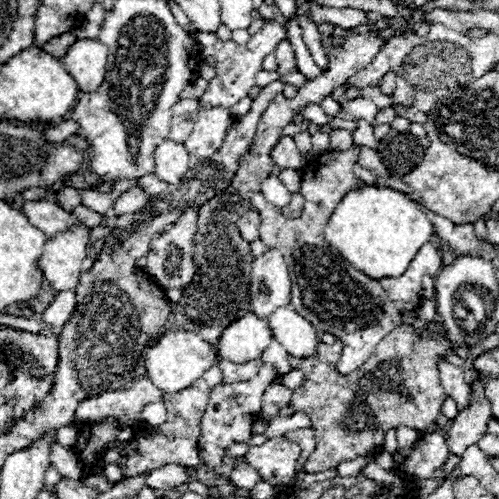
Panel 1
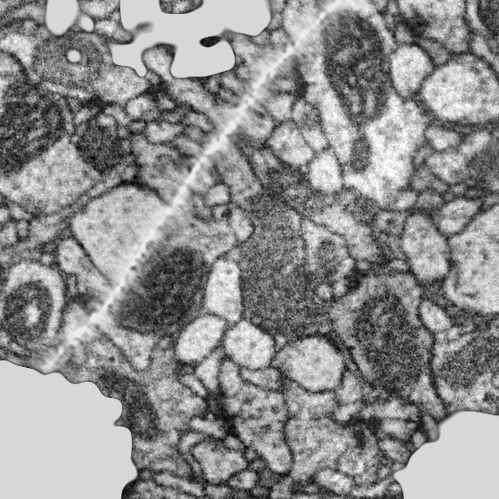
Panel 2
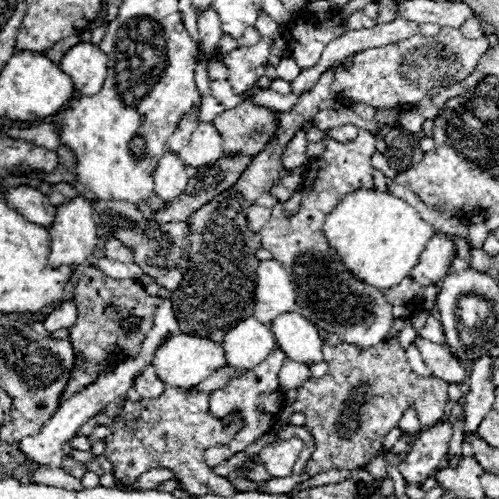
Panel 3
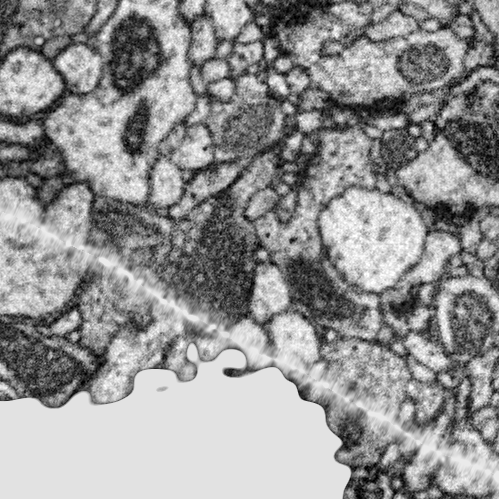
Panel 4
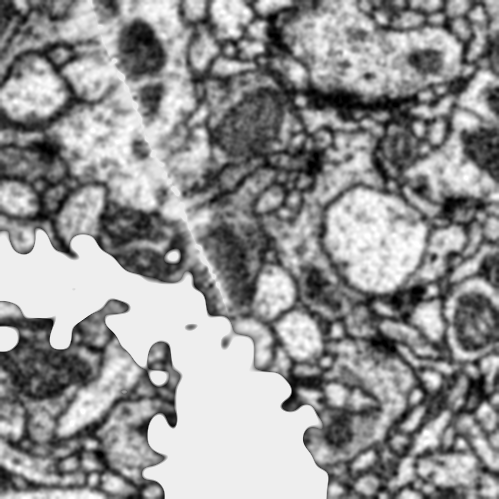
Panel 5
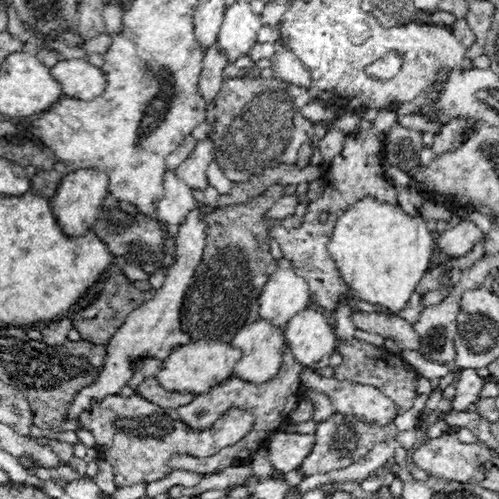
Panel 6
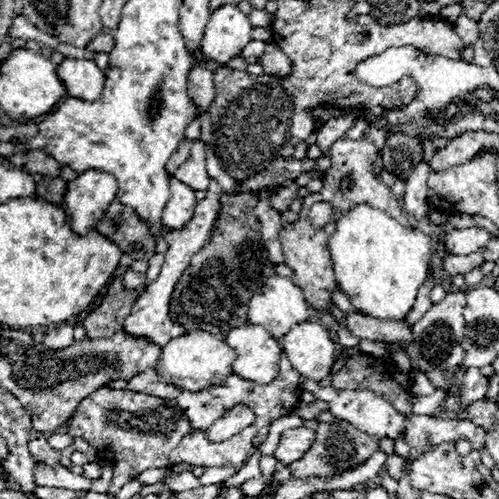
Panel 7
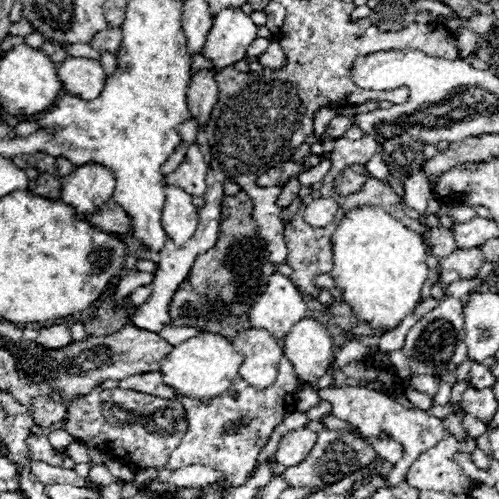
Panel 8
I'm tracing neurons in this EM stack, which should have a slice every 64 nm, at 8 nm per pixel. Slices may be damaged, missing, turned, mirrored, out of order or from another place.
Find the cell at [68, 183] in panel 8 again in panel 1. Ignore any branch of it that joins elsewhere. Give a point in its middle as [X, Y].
[61, 259]

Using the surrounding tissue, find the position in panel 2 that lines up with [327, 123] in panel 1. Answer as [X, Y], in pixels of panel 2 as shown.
[174, 119]

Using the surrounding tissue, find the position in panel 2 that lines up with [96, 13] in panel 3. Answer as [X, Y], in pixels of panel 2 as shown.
[399, 17]

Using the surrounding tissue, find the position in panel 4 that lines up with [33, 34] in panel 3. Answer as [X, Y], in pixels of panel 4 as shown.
[28, 31]

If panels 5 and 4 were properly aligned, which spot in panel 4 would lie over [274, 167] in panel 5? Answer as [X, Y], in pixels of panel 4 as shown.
[272, 169]

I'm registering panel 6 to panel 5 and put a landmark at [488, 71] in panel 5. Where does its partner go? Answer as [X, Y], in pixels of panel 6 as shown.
[491, 72]

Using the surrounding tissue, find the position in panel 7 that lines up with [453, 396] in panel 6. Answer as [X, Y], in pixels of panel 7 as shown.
[451, 404]

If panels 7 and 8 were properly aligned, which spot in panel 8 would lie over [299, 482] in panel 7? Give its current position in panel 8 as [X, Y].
[299, 487]

